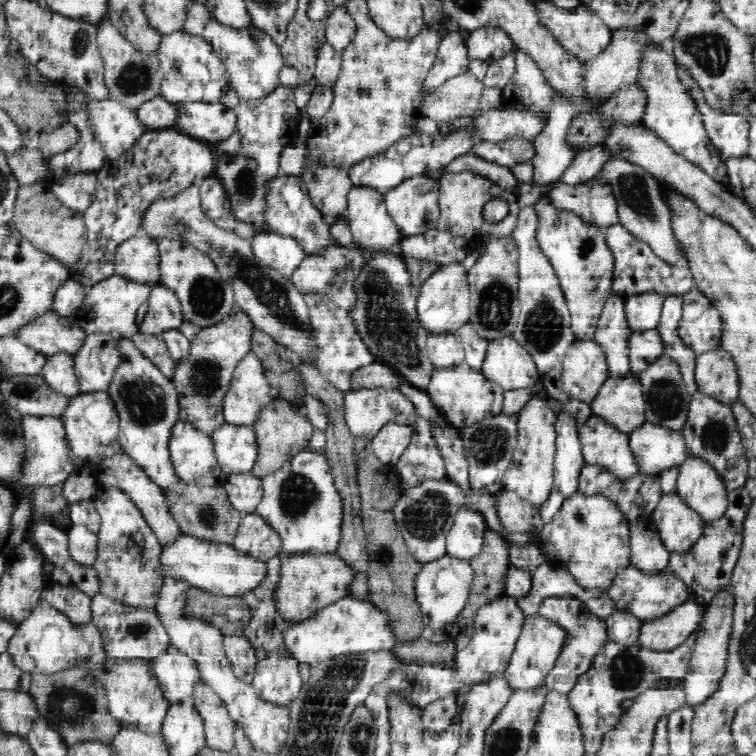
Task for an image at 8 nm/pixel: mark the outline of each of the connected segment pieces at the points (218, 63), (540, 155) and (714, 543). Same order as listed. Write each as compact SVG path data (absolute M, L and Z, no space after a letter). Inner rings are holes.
M186 29L163 34L158 50L161 74L163 75L160 96L168 102L218 102L229 91L229 77L221 57L202 37L192 35Z
M518 51L515 56L515 72L510 83L503 90L502 106L510 110L528 110L535 114L545 114L547 122L545 128L533 138L535 155L533 160L522 162L511 168L513 175L522 183L532 183L532 186L552 185L562 179L562 174L568 170L572 160L576 158L576 151L564 141L564 134L568 134L569 127L575 118L576 109L570 101L554 91L544 78L542 70L528 54Z
M745 486L728 491L728 506L724 516L705 524L704 534L700 536L696 545L692 545L692 550L688 550L688 554L671 554L669 570L686 584L689 595L688 601L696 602L705 607L706 604L712 602L712 598L716 598L716 594L722 594L724 586L730 586L734 568L739 560L739 549L743 542L744 518L746 518L750 504L752 504L752 498Z

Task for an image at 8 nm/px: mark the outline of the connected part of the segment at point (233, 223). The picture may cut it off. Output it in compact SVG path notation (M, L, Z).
M215 176L203 180L199 185L200 209L206 217L220 229L234 232L238 237L252 240L256 229L246 221L236 221L232 213L228 212L228 198L222 184Z

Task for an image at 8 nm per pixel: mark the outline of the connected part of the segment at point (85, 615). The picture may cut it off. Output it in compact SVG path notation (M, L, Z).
M52 581L41 593L40 600L46 600L53 608L66 613L74 625L83 625L93 620L90 597L74 584L64 586Z

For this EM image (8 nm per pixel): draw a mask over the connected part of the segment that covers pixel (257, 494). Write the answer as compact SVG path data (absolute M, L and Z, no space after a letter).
M251 472L224 476L222 485L226 489L232 506L243 514L254 513L262 500L262 481Z

